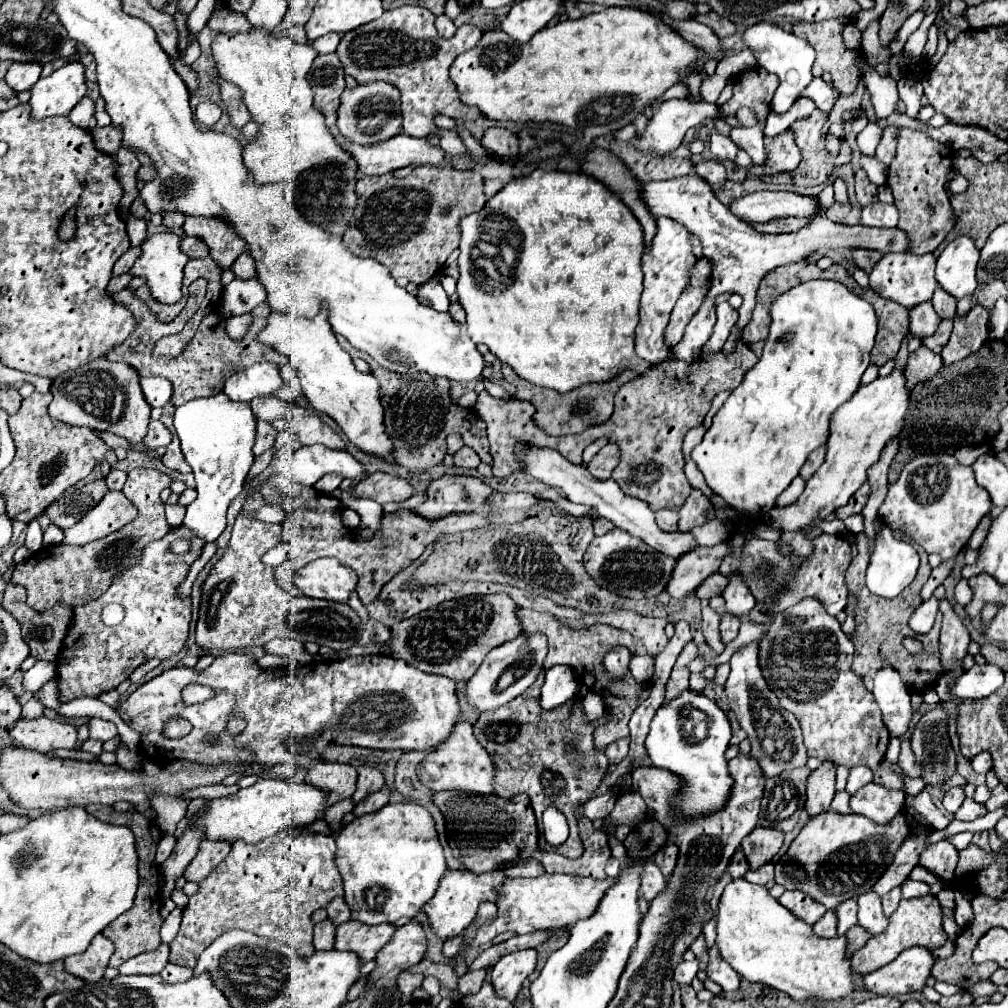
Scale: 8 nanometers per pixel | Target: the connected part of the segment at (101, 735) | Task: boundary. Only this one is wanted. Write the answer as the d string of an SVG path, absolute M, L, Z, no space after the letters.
M99 718L89 720L89 738L107 742L115 736L117 736L117 728L115 728L113 722L105 722L105 720L99 720Z

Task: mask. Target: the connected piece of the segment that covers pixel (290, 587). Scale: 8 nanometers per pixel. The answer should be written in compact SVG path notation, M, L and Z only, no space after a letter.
M287 560L285 564L281 564L279 568L275 568L275 576L277 576L277 582L279 582L279 586L283 588L283 590L287 590L289 594L295 594L295 596L301 596L301 592L299 592L299 588L295 586L295 582L293 582L293 574L295 574L295 570L299 570L303 564L295 564L293 560Z

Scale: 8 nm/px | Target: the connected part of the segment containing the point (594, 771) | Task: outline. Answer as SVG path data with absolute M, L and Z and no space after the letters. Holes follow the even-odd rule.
M543 676L525 690L521 696L511 700L509 704L483 712L475 724L475 736L487 748L487 752L493 756L497 764L497 788L495 794L501 798L507 796L517 796L517 794L529 794L531 806L537 814L537 824L539 824L539 844L541 848L549 850L561 850L569 858L581 856L579 852L579 828L577 828L577 816L575 810L603 784L607 770L609 770L609 758L605 758L603 752L597 752L593 748L593 738L591 732L605 724L611 714L605 712L599 720L587 722L585 714L581 712L581 704L577 702L567 702L559 708L545 710L541 706L541 686L543 686ZM569 742L575 742L577 750L585 754L585 760L581 762L569 762L563 746ZM547 806L559 808L571 826L569 838L561 846L543 846L543 828L541 828L541 814Z

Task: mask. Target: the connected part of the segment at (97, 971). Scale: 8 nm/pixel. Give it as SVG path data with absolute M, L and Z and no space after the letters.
M97 934L89 944L87 952L65 958L65 970L87 982L97 982L101 980L111 954L113 954L113 942L109 942L103 934Z

